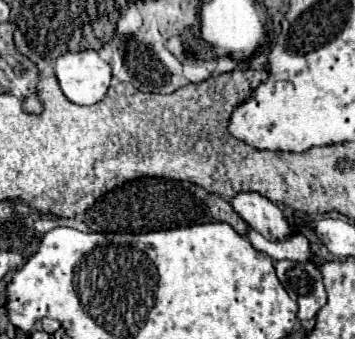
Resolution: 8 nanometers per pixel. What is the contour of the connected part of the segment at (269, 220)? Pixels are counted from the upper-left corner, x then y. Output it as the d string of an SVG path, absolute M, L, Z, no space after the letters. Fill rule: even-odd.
M240 192L230 200L230 204L250 228L258 230L268 240L282 240L292 234L284 212L258 192Z

